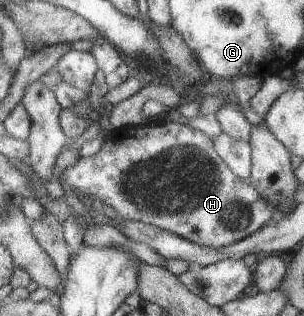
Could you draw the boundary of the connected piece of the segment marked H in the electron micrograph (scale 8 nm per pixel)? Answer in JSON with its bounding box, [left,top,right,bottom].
[65,122,279,248]

